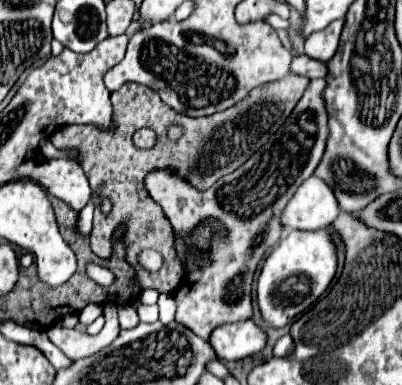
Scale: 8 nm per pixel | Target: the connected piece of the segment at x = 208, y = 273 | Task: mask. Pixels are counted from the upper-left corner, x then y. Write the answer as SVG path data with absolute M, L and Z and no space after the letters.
M323 78L311 80L303 98L277 134L273 134L269 142L243 166L217 180L205 192L199 192L187 180L181 180L177 172L169 172L169 168L149 172L149 176L145 176L149 196L153 196L153 200L163 208L177 236L189 236L191 230L207 218L221 220L229 228L229 240L213 240L211 244L211 266L189 272L173 294L177 300L175 320L185 324L203 340L209 340L213 330L221 324L241 322L253 316L251 286L257 264L281 238L281 212L285 210L285 204L293 198L297 188L313 176L325 152L327 112L325 100L321 100L323 90Z

